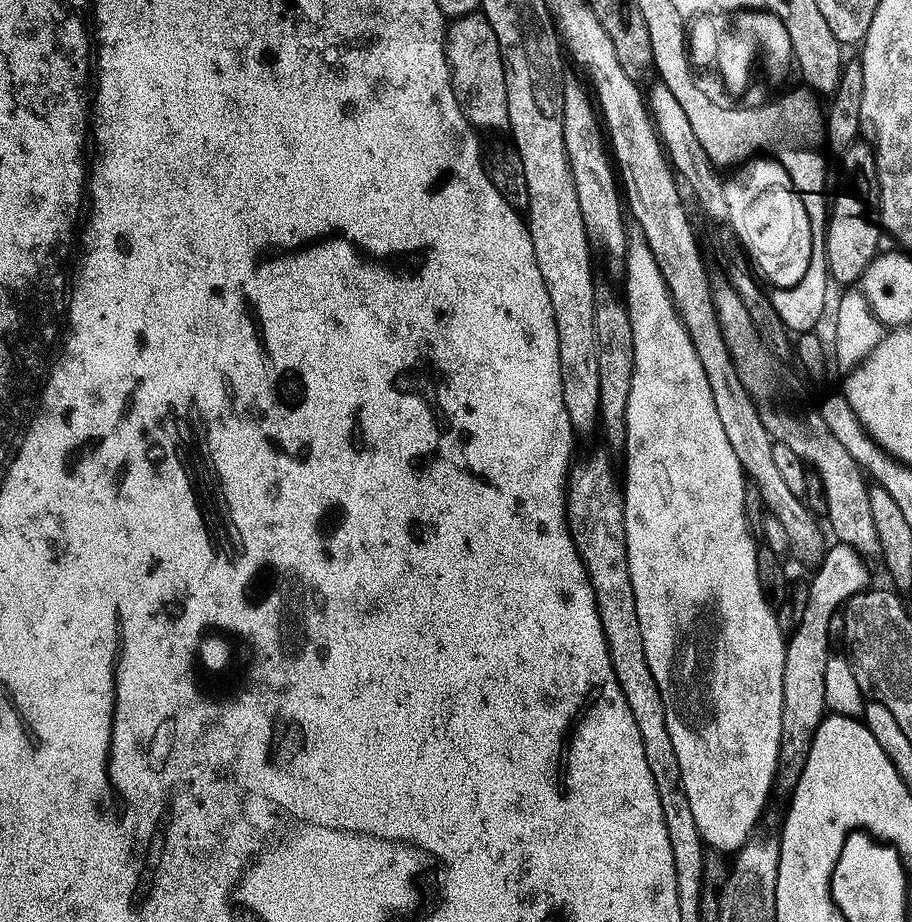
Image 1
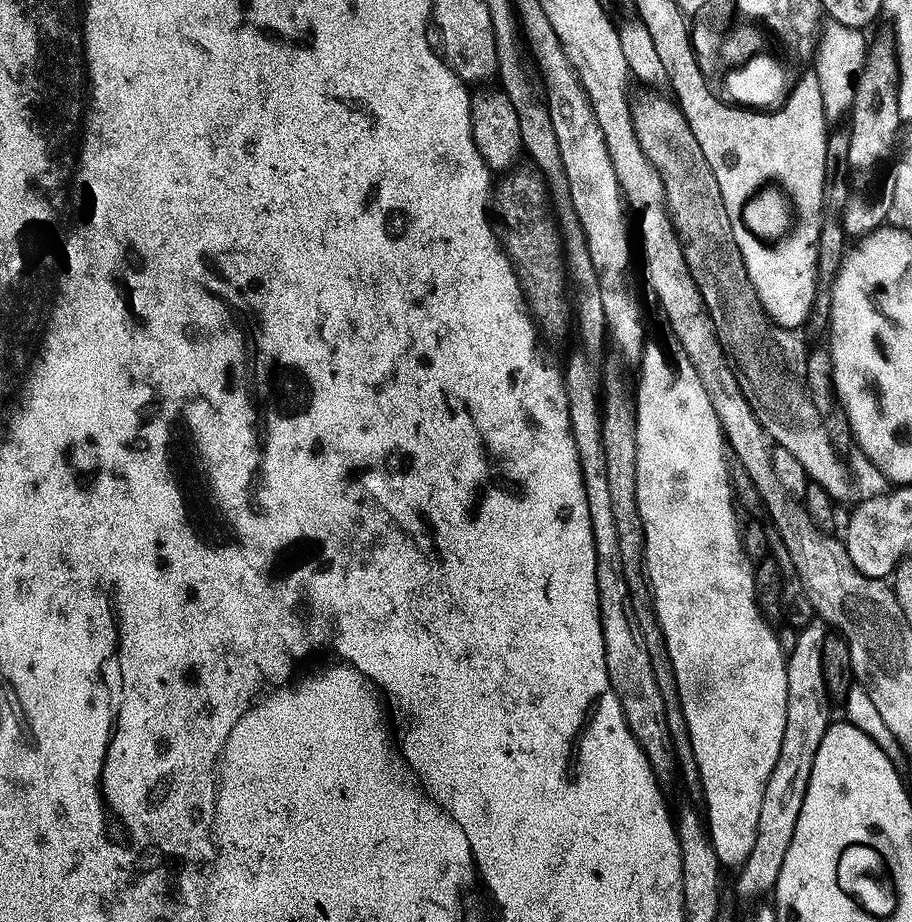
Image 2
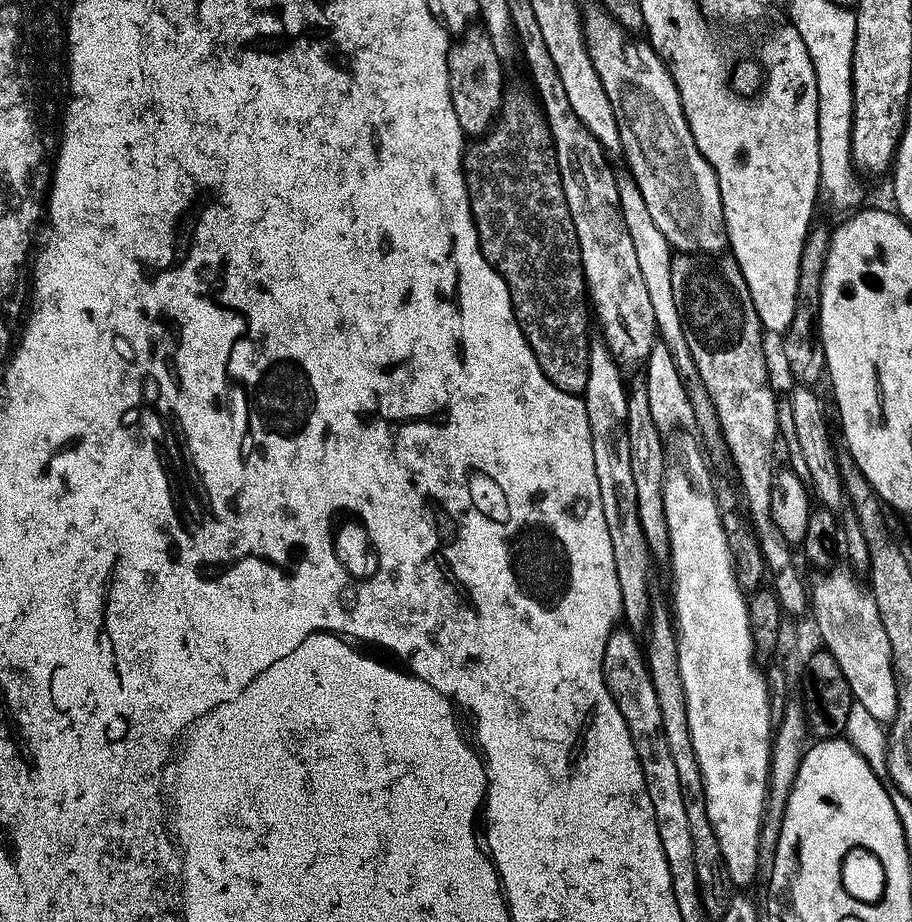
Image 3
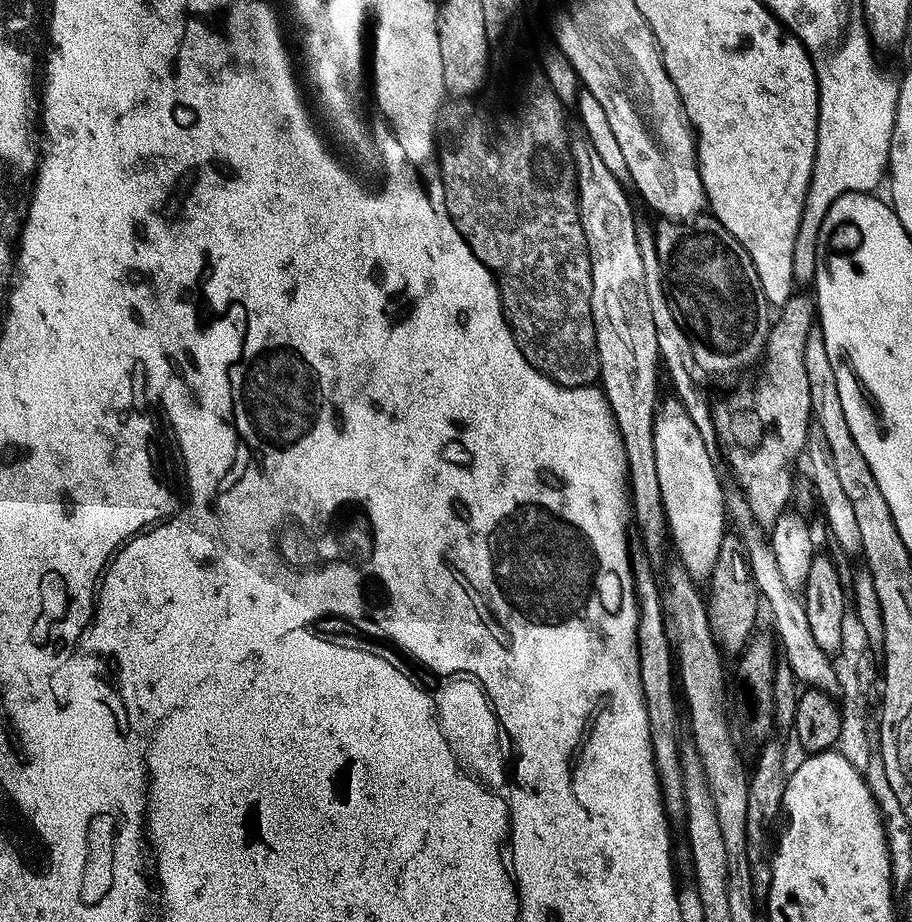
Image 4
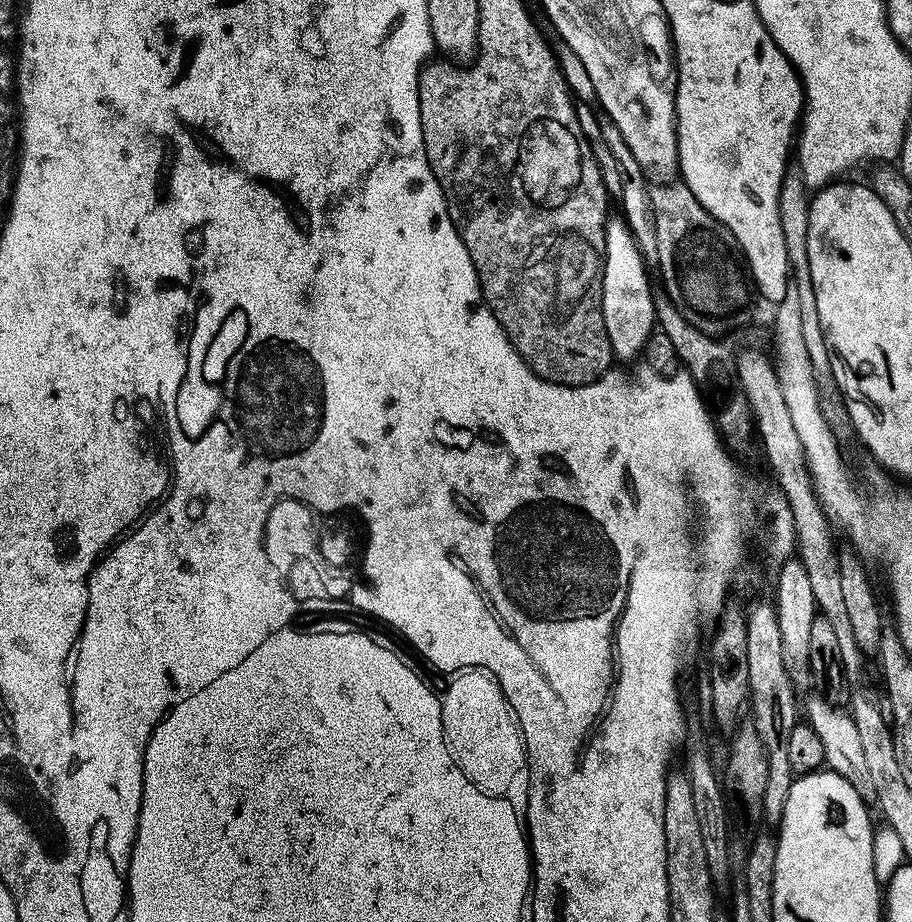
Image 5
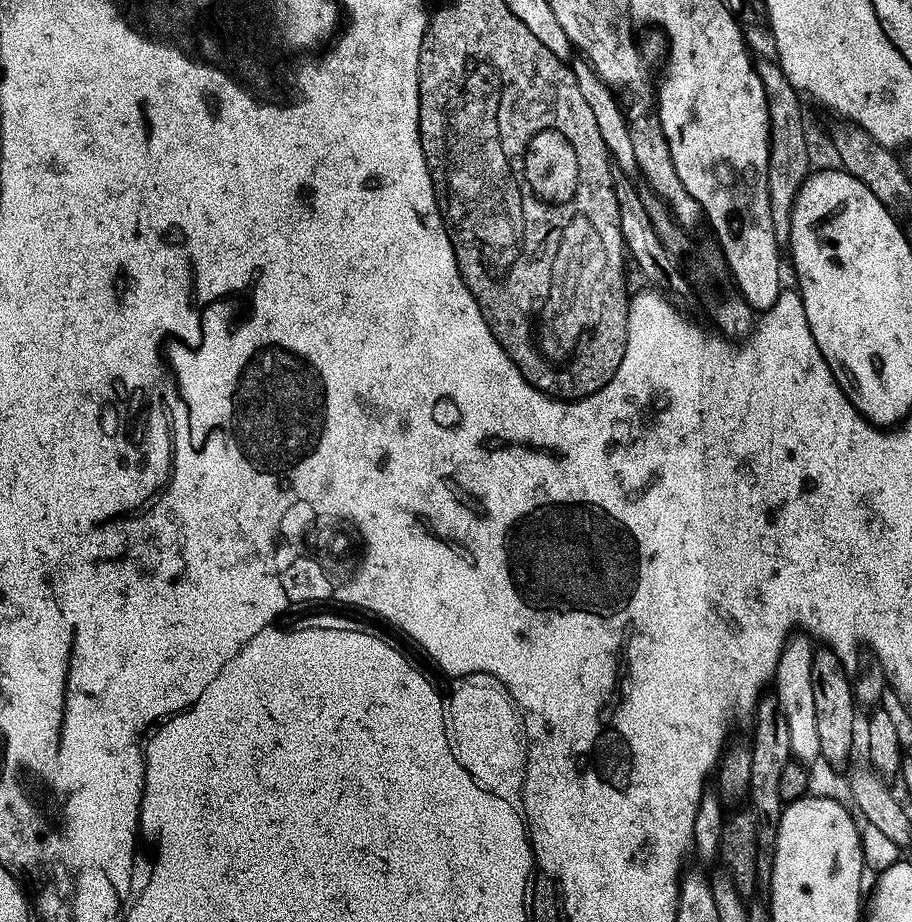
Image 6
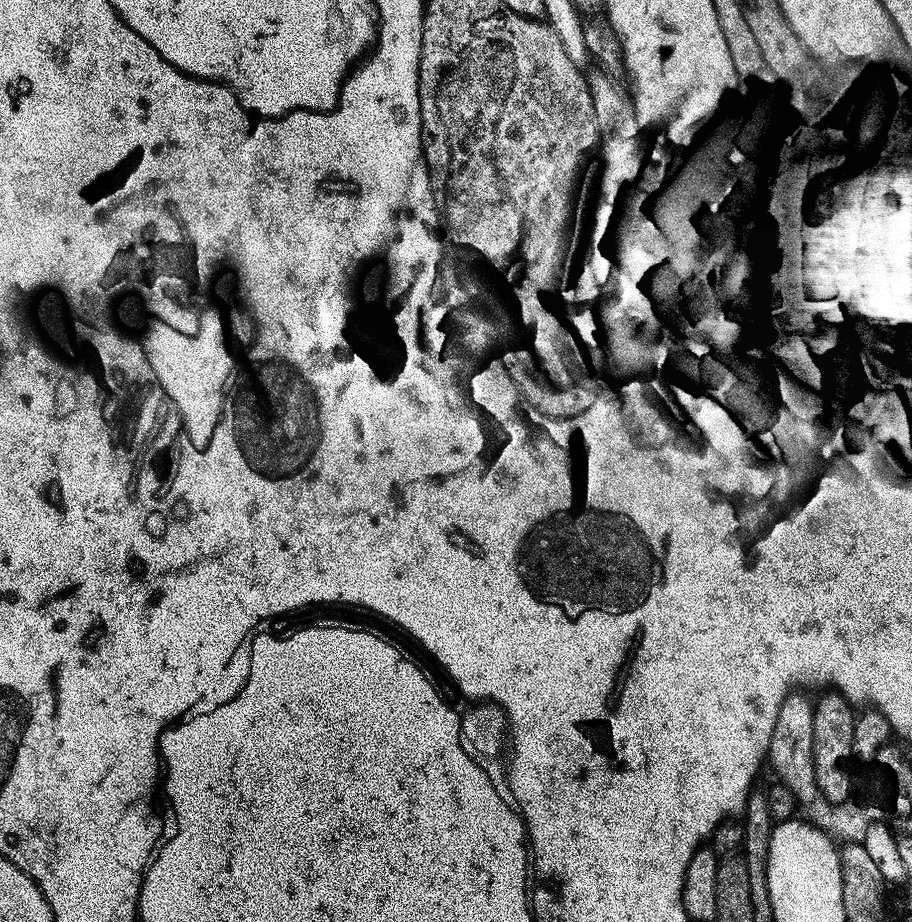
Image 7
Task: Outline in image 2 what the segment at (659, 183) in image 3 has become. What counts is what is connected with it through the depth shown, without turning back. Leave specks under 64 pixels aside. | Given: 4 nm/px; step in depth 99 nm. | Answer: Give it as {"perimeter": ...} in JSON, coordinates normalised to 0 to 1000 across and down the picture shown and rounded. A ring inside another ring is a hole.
{"perimeter":[[[711,102],[715,104],[706,104],[702,110],[692,114],[693,119],[693,136],[695,137],[695,145],[700,150],[700,158],[704,158],[704,167],[708,167],[711,178],[721,189],[721,193],[726,197],[726,206],[728,207],[728,222],[732,225],[732,235],[737,239],[737,244],[743,258],[746,259],[746,266],[748,267],[748,275],[752,280],[752,289],[757,289],[757,297],[761,302],[761,306],[765,310],[768,316],[768,322],[772,329],[772,335],[776,337],[776,343],[781,347],[781,352],[785,359],[785,366],[787,371],[792,375],[794,381],[794,387],[798,389],[798,395],[805,401],[805,406],[809,410],[809,419],[814,423],[814,427],[818,427],[818,436],[822,436],[822,445],[827,445],[827,453],[831,453],[831,458],[836,462],[838,472],[842,474],[843,478],[850,485],[857,488],[866,488],[866,492],[871,492],[871,497],[875,497],[875,501],[879,501],[879,510],[884,510],[887,522],[897,527],[901,527],[901,531],[906,531],[906,536],[910,536],[910,540],[913,544],[922,544],[921,542],[930,542],[934,538],[934,516],[930,513],[928,504],[921,500],[921,495],[917,491],[917,486],[912,483],[912,473],[908,470],[908,464],[904,461],[904,456],[899,452],[899,447],[895,444],[895,438],[888,431],[882,426],[880,421],[877,419],[878,413],[874,409],[870,408],[863,399],[860,398],[860,392],[855,389],[854,385],[849,381],[848,374],[844,372],[844,348],[838,334],[833,330],[831,319],[827,315],[827,310],[822,306],[822,302],[818,297],[818,289],[814,284],[814,275],[809,271],[809,267],[805,262],[805,254],[803,253],[803,239],[796,232],[796,223],[792,223],[792,210],[787,206],[787,197],[783,193],[783,189],[779,184],[779,180],[774,176],[774,171],[770,167],[770,163],[765,158],[765,154],[761,150],[761,145],[757,141],[757,137],[752,132],[752,128],[741,116],[740,112],[736,107],[727,108],[727,103],[724,102]]]}

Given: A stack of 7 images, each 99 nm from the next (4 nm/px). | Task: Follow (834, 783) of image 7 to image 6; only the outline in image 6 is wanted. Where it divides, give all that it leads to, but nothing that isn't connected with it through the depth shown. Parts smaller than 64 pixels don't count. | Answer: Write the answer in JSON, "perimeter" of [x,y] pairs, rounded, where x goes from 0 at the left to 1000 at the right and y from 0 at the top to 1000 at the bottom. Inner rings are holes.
{"perimeter":[[[899,701],[890,708],[888,740],[893,740],[893,775],[897,791],[899,822],[912,829],[918,835],[931,828],[935,804],[935,784],[941,769],[935,739],[932,729],[925,726],[927,717],[907,701]]]}

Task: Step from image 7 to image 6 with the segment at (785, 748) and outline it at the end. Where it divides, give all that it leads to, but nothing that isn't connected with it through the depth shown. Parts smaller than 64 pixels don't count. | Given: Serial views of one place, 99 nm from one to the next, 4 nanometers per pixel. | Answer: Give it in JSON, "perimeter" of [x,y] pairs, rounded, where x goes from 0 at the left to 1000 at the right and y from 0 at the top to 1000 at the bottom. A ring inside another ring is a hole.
{"perimeter":[[[870,689],[855,707],[855,717],[849,734],[849,754],[855,764],[857,779],[862,779],[862,796],[866,798],[867,819],[883,831],[887,831],[899,821],[893,775],[893,740],[888,740],[891,706],[891,695],[885,689]]]}

